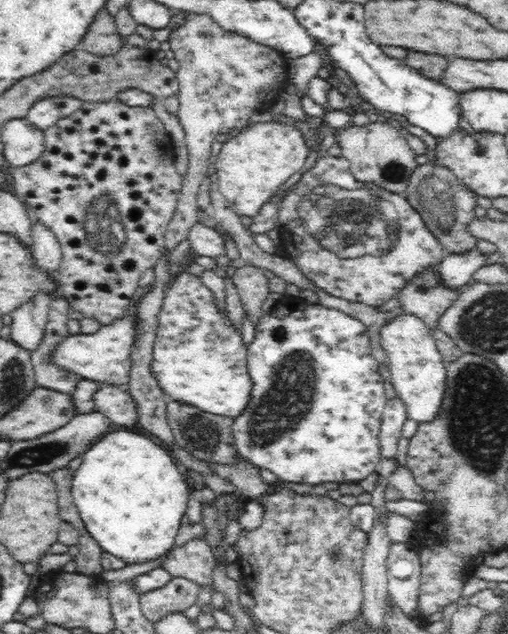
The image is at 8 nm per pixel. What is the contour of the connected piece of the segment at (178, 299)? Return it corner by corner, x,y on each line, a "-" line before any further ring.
180,273
165,291
161,311
158,315
156,347
152,373
158,379
160,389
174,401
186,403
213,415
232,419
240,416
250,399
252,380
247,368
247,348
240,330
234,329
222,311
218,311
214,292
202,284
202,279
192,273

